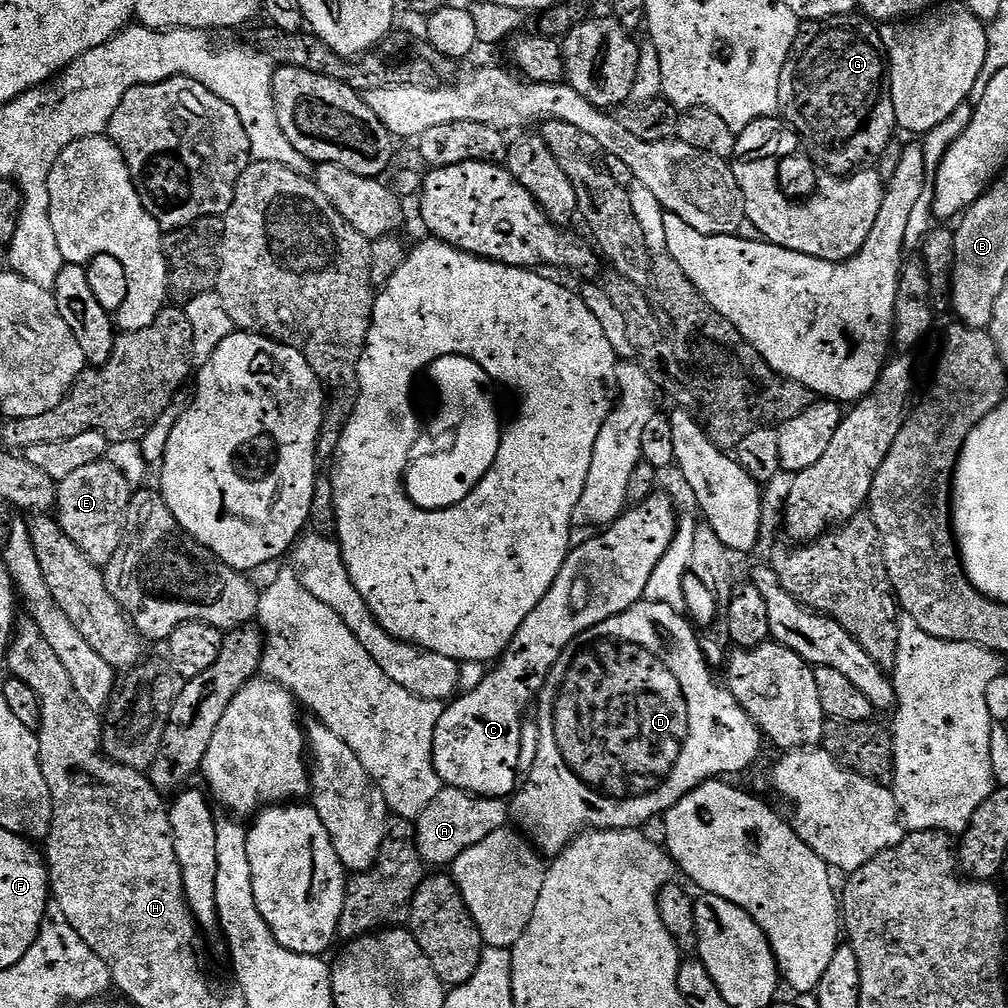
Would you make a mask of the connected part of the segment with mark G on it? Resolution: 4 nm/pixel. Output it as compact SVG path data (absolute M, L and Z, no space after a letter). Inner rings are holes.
M860 14L805 23L782 70L778 102L783 123L787 127L789 124L804 139L804 144L809 149L804 148L821 169L824 167L824 170L834 176L851 176L865 165L875 165L882 150L886 150L886 146L898 132L892 101L888 51L884 49L880 28Z

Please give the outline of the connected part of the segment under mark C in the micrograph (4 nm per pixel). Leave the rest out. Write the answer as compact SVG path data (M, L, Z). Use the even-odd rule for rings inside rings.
M657 494L646 502L629 507L590 542L577 544L569 551L558 578L554 578L554 586L550 586L546 598L530 610L526 622L518 626L508 644L508 651L499 657L497 668L477 688L457 695L445 707L442 718L438 718L438 726L434 730L434 770L441 785L469 792L472 796L493 798L508 798L517 791L516 775L520 772L520 751L524 748L524 707L528 699L531 696L533 699L542 690L554 662L558 662L562 650L566 650L574 638L644 599L646 582L650 582L654 566L662 562L676 536L677 527L678 515L671 498Z

